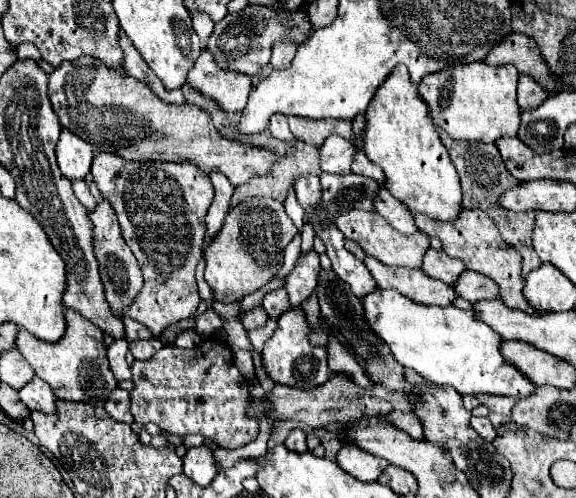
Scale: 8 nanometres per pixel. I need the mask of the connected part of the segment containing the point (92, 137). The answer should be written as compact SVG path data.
M95 56L61 64L49 76L49 96L61 126L91 142L99 152L111 152L125 160L191 162L201 172L221 172L233 186L255 176L267 176L275 166L275 152L227 140L211 124L203 108L191 104L167 104L145 82L123 72L111 72Z

